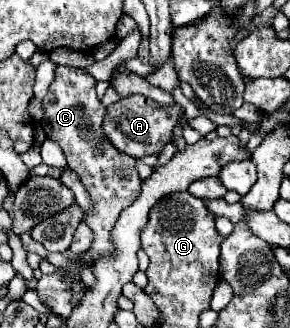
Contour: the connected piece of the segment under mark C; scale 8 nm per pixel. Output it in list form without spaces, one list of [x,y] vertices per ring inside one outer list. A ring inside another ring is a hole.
[[[55,66],[55,78],[49,86],[47,96],[43,98],[43,112],[41,126],[53,142],[61,146],[67,158],[67,166],[79,176],[81,184],[87,188],[93,200],[93,212],[85,212],[85,222],[93,226],[93,246],[87,250],[81,258],[77,258],[81,264],[91,264],[99,254],[111,252],[109,232],[113,230],[115,220],[119,218],[121,210],[131,206],[139,192],[141,192],[141,178],[135,168],[135,160],[127,154],[117,152],[101,130],[101,120],[105,116],[105,106],[95,94],[97,80],[79,68],[69,66]]]

